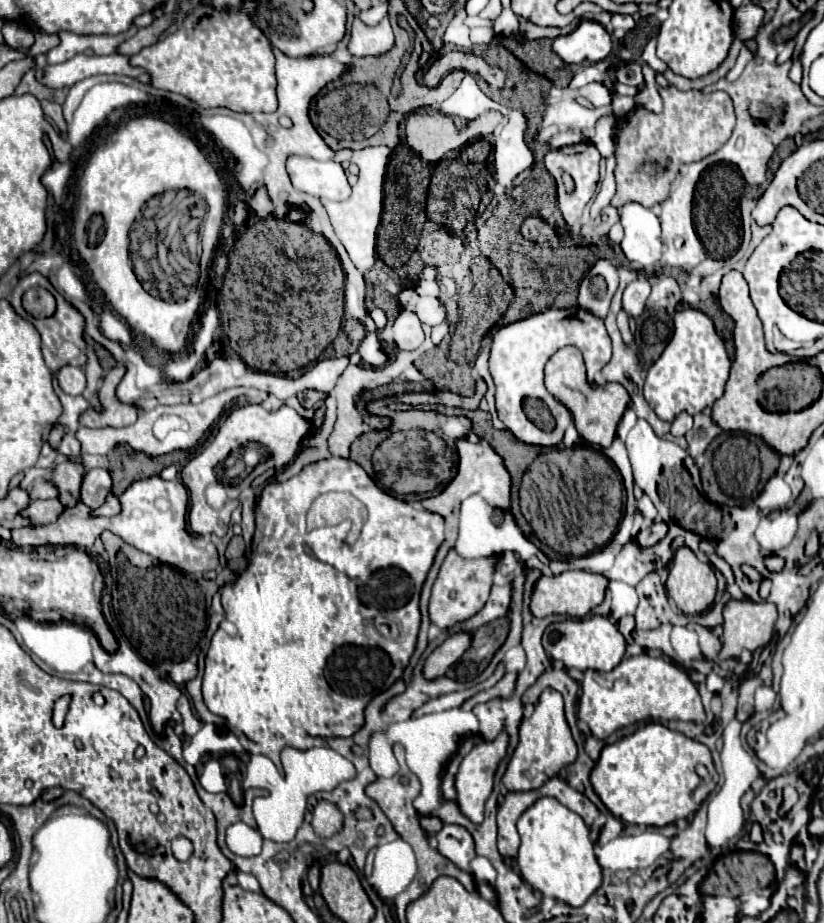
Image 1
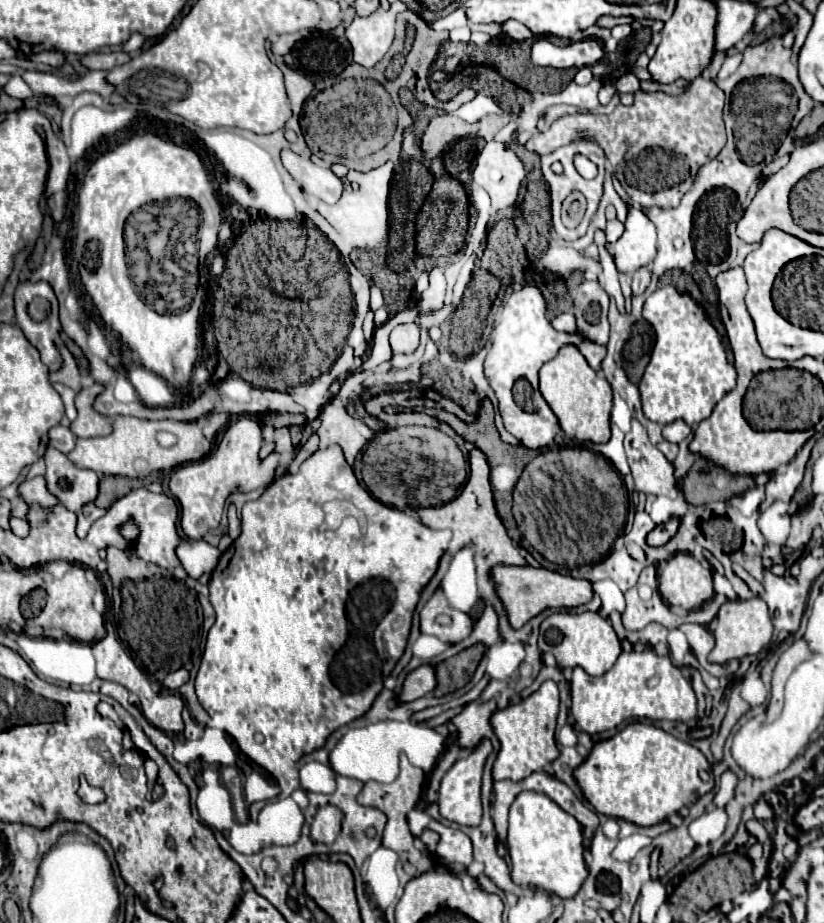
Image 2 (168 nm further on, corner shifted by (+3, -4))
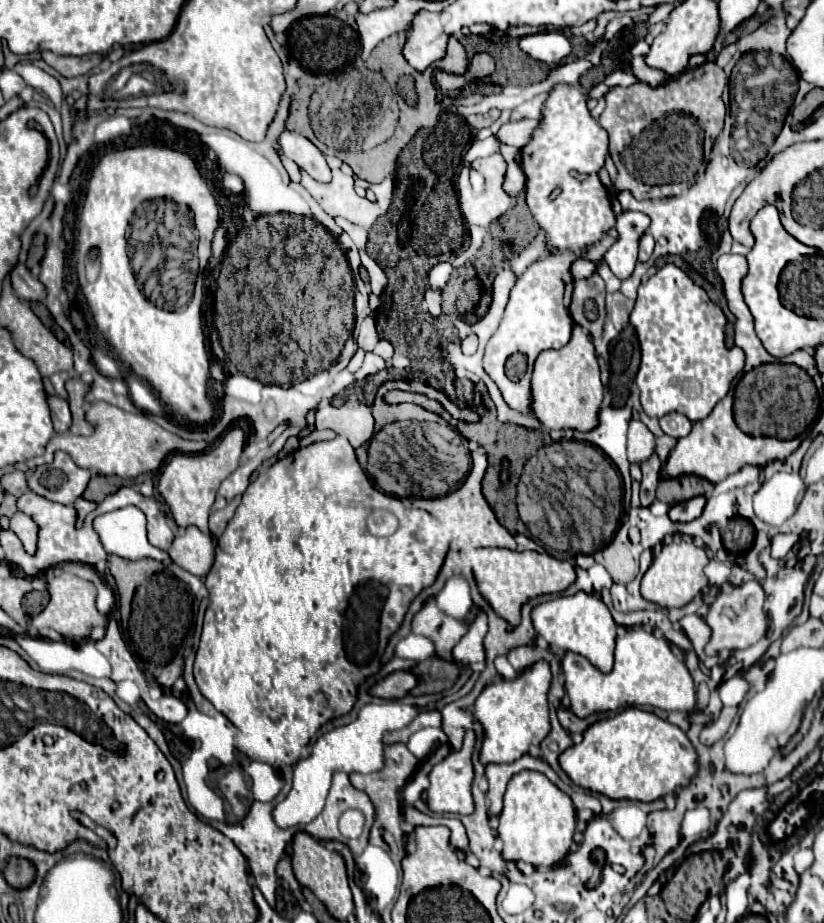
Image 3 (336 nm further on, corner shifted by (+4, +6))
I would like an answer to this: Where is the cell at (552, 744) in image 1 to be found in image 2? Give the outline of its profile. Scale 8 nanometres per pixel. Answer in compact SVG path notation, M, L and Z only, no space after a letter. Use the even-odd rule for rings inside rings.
M553 680L541 684L537 692L519 704L509 704L505 710L497 710L491 716L491 726L499 738L499 754L493 762L493 780L521 780L533 772L551 764L559 750L555 744L555 720L559 710L559 690Z

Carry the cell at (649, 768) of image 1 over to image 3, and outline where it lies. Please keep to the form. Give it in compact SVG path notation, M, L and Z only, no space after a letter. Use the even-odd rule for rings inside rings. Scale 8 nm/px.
M628 706L620 714L608 720L594 722L586 732L584 740L566 752L560 754L560 766L570 776L570 780L590 792L602 794L612 800L638 800L654 802L664 798L668 792L674 792L678 786L688 786L698 772L698 754L690 744L688 736L674 724L654 716L652 712L638 707Z

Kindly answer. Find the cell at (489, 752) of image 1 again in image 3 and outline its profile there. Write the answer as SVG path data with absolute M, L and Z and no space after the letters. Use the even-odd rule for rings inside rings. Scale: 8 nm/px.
M472 730L464 736L464 746L458 752L450 752L440 764L436 764L430 772L430 788L426 790L428 806L432 812L450 812L450 814L472 814L474 812L474 800L472 800L472 778L474 778L474 766L472 766L472 752L476 744L476 734Z

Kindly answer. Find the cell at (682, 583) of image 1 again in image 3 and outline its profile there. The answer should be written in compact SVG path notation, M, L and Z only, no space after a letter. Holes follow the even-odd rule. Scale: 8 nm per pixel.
M686 535L683 537L687 540L680 544L674 542L664 544L642 578L642 596L662 608L680 608L688 604L696 594L700 594L704 586L708 586L708 578L702 572L702 568L708 564L706 550L692 543L691 537Z

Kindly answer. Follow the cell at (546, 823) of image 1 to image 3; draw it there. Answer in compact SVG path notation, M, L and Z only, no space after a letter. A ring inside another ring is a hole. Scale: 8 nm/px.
M524 770L512 776L504 794L504 810L500 814L498 836L504 842L502 856L510 862L528 862L532 866L564 866L574 844L576 810L568 794L554 786L544 774Z

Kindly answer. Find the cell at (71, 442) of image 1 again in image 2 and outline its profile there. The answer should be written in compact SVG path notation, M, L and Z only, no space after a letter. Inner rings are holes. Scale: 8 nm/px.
M57 424L57 426L53 426L53 428L49 430L49 446L57 448L57 450L63 452L63 454L67 454L69 450L73 450L75 442L77 442L75 434L73 434L69 428L61 426L61 424Z

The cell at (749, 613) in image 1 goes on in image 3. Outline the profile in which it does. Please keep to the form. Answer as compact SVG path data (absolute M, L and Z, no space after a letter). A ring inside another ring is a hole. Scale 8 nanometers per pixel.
M752 580L746 582L744 586L734 586L728 582L722 584L706 616L706 622L712 628L712 638L706 644L706 654L712 656L718 654L720 650L740 650L756 644L768 630L769 619L762 604L764 604L764 590L760 582Z

